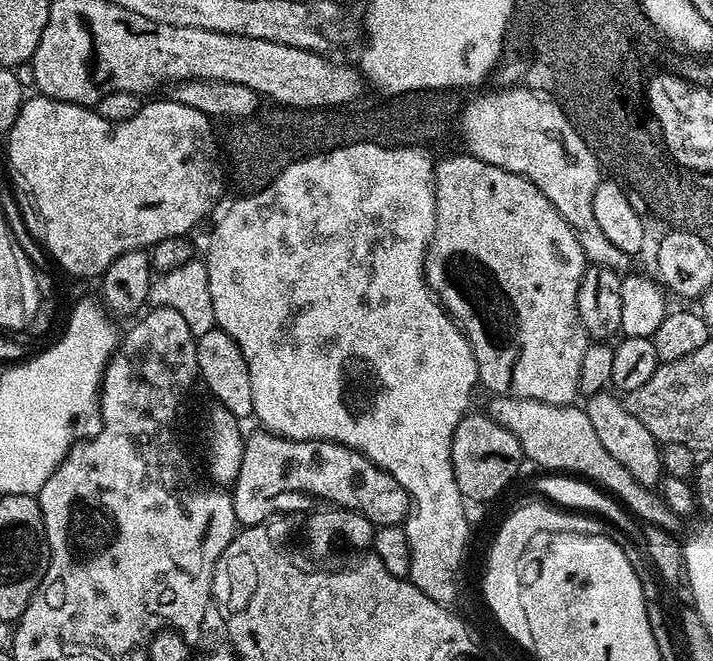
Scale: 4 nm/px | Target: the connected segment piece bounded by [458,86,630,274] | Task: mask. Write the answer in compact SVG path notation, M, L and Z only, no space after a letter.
M523 86L488 91L492 92L474 97L458 112L460 136L468 147L465 148L467 155L490 162L490 166L510 170L538 186L538 190L550 198L554 210L562 214L570 230L574 230L574 238L578 238L578 246L582 246L589 265L597 264L617 274L627 273L630 257L606 238L594 218L592 203L602 179L602 166L560 105Z

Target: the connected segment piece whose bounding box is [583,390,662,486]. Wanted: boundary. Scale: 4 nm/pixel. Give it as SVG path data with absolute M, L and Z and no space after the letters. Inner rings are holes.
M605 390L589 396L583 405L583 410L590 418L594 430L598 430L598 439L602 441L602 446L606 446L606 450L610 450L610 458L622 462L622 466L626 466L626 470L630 470L630 474L639 484L659 485L662 479L661 445L650 434L650 430L646 430L646 426L642 426L642 422L638 418L634 418L634 414L630 414L627 403L619 395Z

